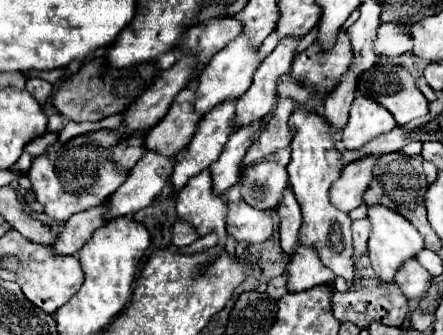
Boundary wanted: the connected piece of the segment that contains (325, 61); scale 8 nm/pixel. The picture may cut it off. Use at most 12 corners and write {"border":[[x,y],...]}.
{"border":[[349,33],[333,49],[319,41],[295,57],[291,75],[317,93],[331,91],[353,63]]}

